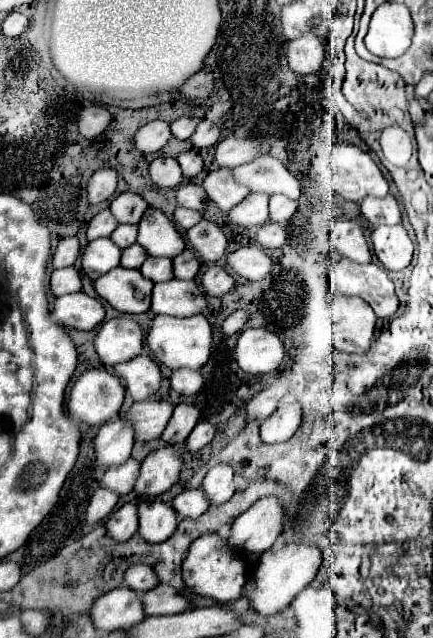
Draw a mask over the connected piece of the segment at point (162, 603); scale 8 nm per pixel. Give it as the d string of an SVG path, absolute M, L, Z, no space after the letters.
M159 584L143 594L143 606L145 606L145 614L149 616L167 616L167 614L181 614L189 610L191 602L187 596L179 594L173 586Z

